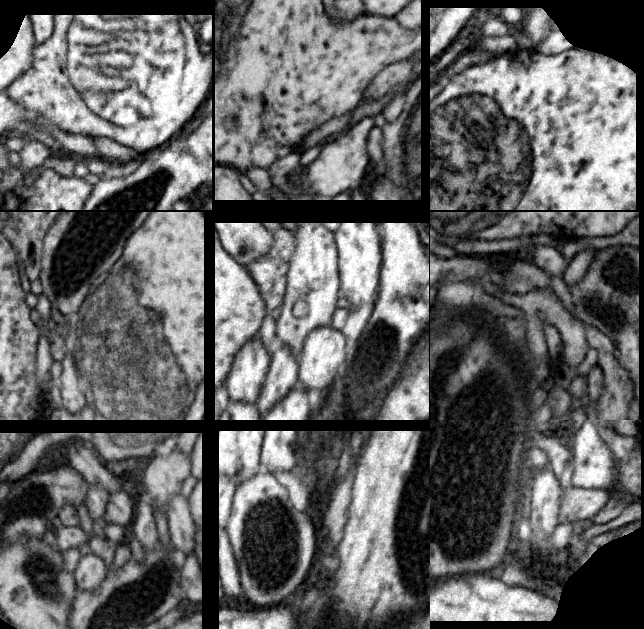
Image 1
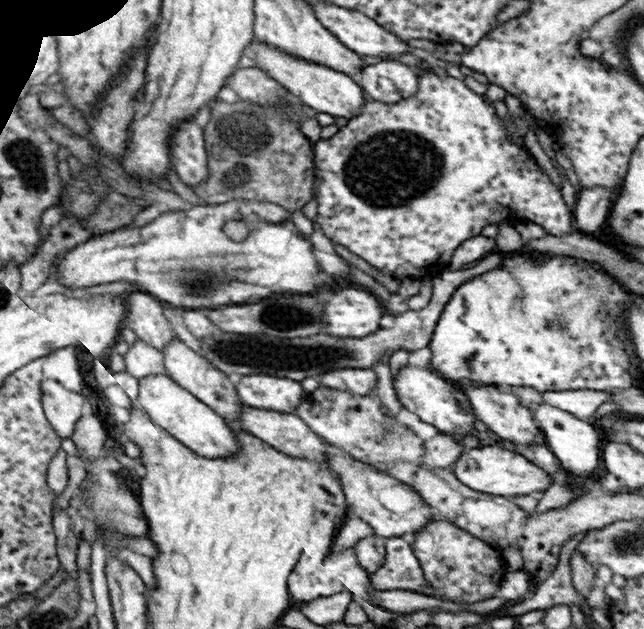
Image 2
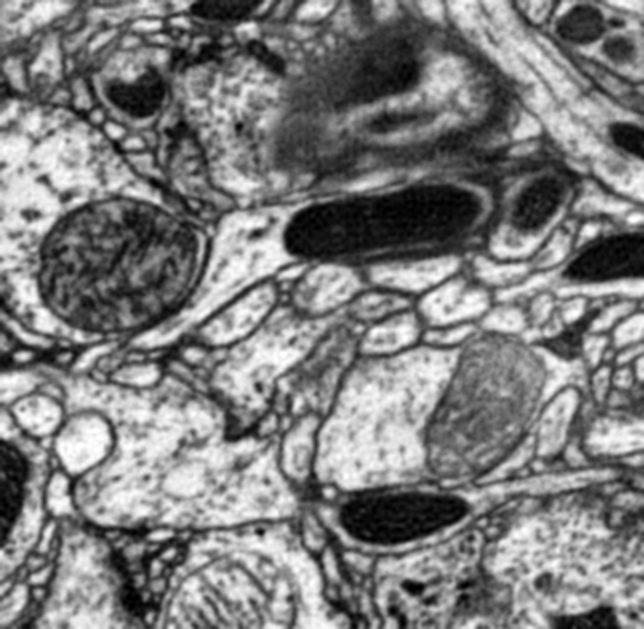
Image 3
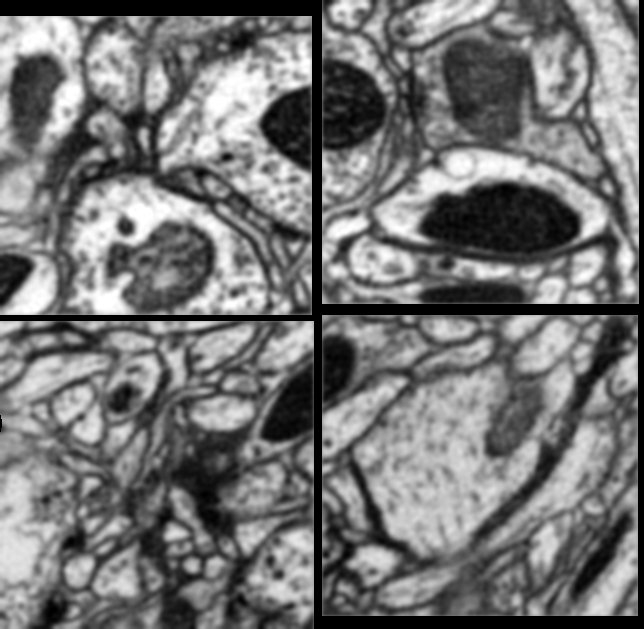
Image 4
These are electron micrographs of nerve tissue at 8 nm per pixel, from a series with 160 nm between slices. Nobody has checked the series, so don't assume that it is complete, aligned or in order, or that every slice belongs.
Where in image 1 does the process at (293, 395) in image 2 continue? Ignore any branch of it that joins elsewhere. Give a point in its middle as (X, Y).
(234, 450)

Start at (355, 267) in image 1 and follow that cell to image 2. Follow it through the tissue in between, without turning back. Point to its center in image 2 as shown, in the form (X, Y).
(500, 413)

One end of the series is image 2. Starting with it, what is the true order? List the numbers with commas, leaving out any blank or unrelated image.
2, 4, 3, 1

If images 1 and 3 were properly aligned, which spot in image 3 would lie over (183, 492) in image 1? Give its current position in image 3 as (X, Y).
(535, 290)

